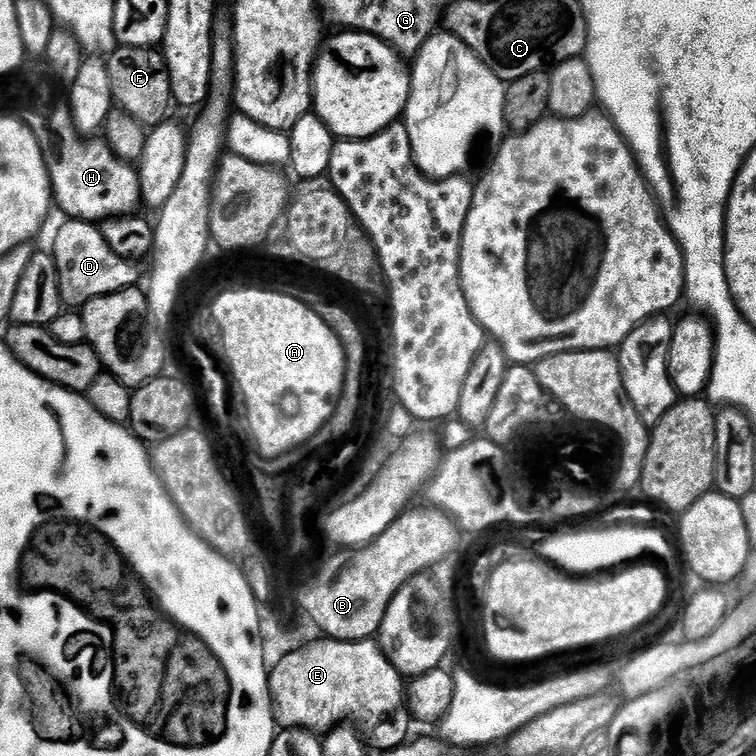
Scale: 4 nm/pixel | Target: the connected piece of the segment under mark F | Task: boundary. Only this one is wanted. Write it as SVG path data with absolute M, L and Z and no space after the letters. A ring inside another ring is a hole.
M117 47L115 51L107 57L108 73L111 76L112 95L115 103L120 104L125 113L133 116L139 123L145 126L155 126L165 123L169 119L168 111L174 108L172 99L172 83L170 82L170 74L168 73L168 63L164 60L163 51L151 48L126 48Z

